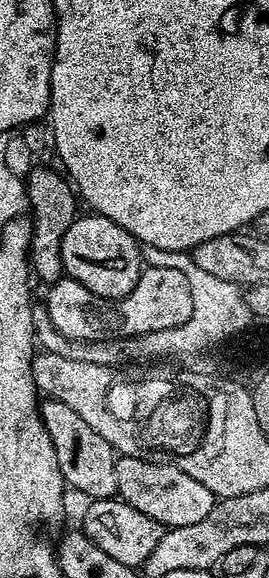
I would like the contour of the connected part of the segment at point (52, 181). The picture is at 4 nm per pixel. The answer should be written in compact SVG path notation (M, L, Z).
M36 165L33 166L26 178L26 199L30 204L32 220L30 267L35 278L37 280L40 278L45 285L60 282L64 275L62 241L66 237L66 229L70 229L72 222L78 217L78 210L76 211L77 192L74 190L73 184L59 170L57 171L52 167Z

